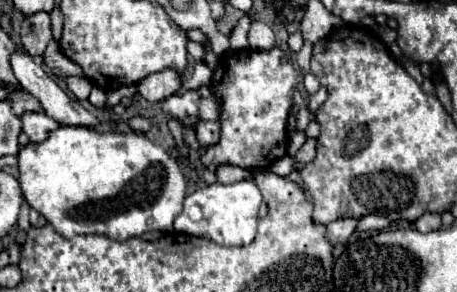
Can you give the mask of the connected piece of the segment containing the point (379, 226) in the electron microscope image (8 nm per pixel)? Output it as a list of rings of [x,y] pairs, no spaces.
[[[368,215],[368,217],[362,217],[358,221],[358,231],[382,231],[390,225],[388,217],[382,217],[382,215]]]

